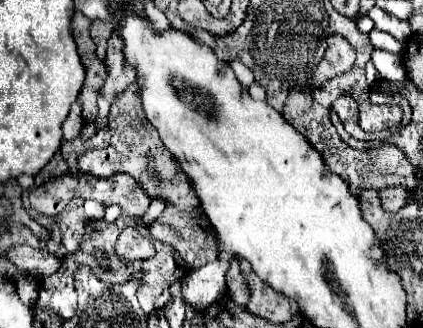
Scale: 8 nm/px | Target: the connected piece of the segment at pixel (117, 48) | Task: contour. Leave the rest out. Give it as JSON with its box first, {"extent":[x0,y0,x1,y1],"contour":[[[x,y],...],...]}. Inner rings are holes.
{"extent":[82,31,136,139],"contour":[[[114,31],[112,37],[108,39],[108,53],[106,53],[106,67],[108,67],[108,79],[98,95],[98,119],[92,123],[86,123],[82,127],[82,139],[90,139],[96,129],[106,127],[108,125],[108,109],[110,109],[110,99],[114,99],[114,95],[118,95],[118,91],[126,89],[134,79],[136,79],[136,69],[126,61],[124,57],[124,41],[120,37],[120,31]]]}

